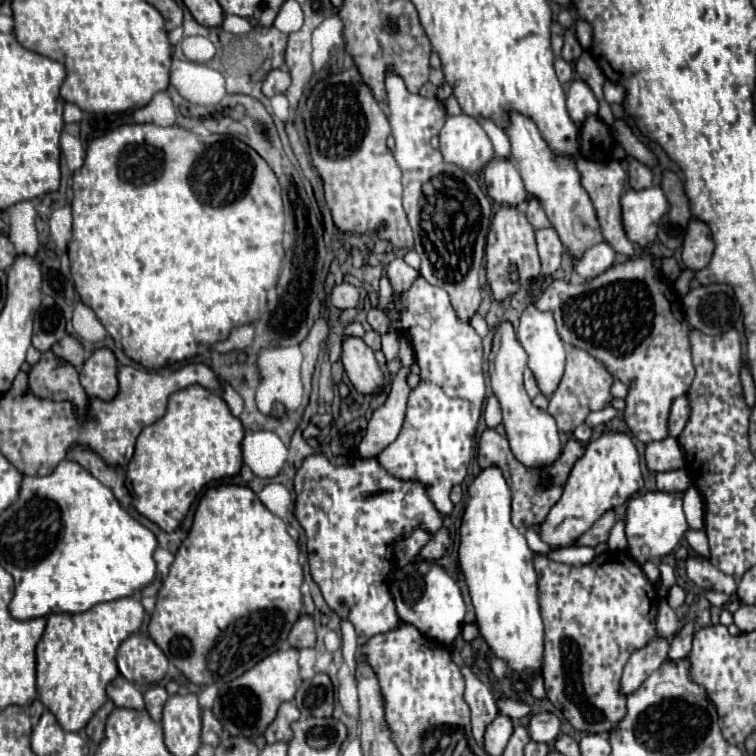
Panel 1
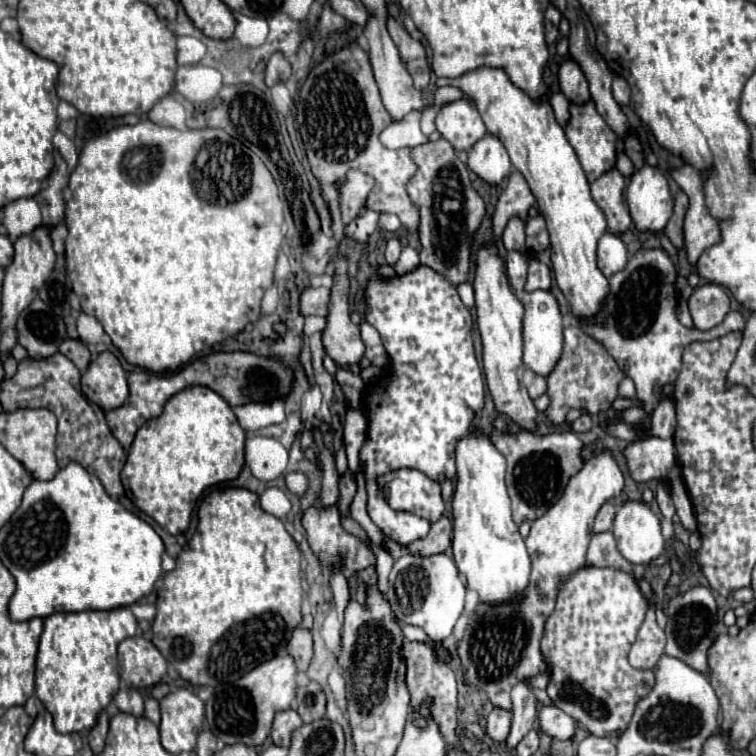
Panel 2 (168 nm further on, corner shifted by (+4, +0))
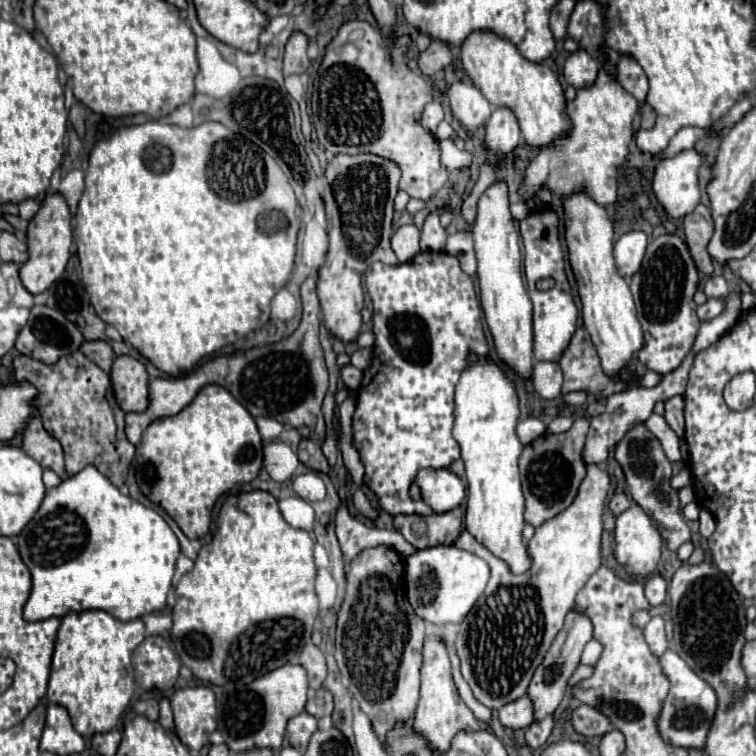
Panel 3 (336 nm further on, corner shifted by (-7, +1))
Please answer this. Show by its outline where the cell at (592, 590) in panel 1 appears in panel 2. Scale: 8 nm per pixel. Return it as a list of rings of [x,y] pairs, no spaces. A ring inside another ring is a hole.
[[[582,567],[574,571],[558,587],[558,599],[554,613],[546,619],[540,651],[550,667],[548,695],[556,707],[568,713],[578,725],[586,727],[596,737],[618,737],[632,719],[636,701],[650,693],[654,685],[654,673],[632,669],[628,665],[628,649],[638,635],[638,629],[646,617],[648,599],[642,595],[638,581],[624,571],[610,567]]]

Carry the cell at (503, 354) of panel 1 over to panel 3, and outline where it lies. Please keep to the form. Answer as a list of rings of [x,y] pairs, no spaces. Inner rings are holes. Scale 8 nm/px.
[[[503,180],[493,182],[479,198],[477,202],[477,216],[473,222],[473,240],[475,240],[475,252],[477,252],[477,278],[479,278],[479,290],[481,290],[481,306],[485,310],[485,318],[489,324],[489,330],[495,340],[497,356],[509,364],[517,374],[531,376],[533,370],[533,308],[529,294],[525,290],[523,278],[521,278],[521,248],[519,248],[519,230],[515,226],[515,220],[509,212],[509,190]]]

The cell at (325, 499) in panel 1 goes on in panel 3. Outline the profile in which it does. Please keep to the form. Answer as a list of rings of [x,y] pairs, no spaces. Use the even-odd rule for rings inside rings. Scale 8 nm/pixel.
[[[425,468],[417,474],[415,484],[421,488],[421,496],[433,512],[449,512],[465,498],[463,478],[453,474],[449,468]]]

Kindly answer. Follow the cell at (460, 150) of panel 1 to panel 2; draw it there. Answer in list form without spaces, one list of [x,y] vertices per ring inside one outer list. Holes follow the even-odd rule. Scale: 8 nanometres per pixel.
[[[464,99],[448,103],[440,109],[436,117],[436,129],[456,151],[472,149],[472,145],[486,135],[486,127],[478,109]]]

